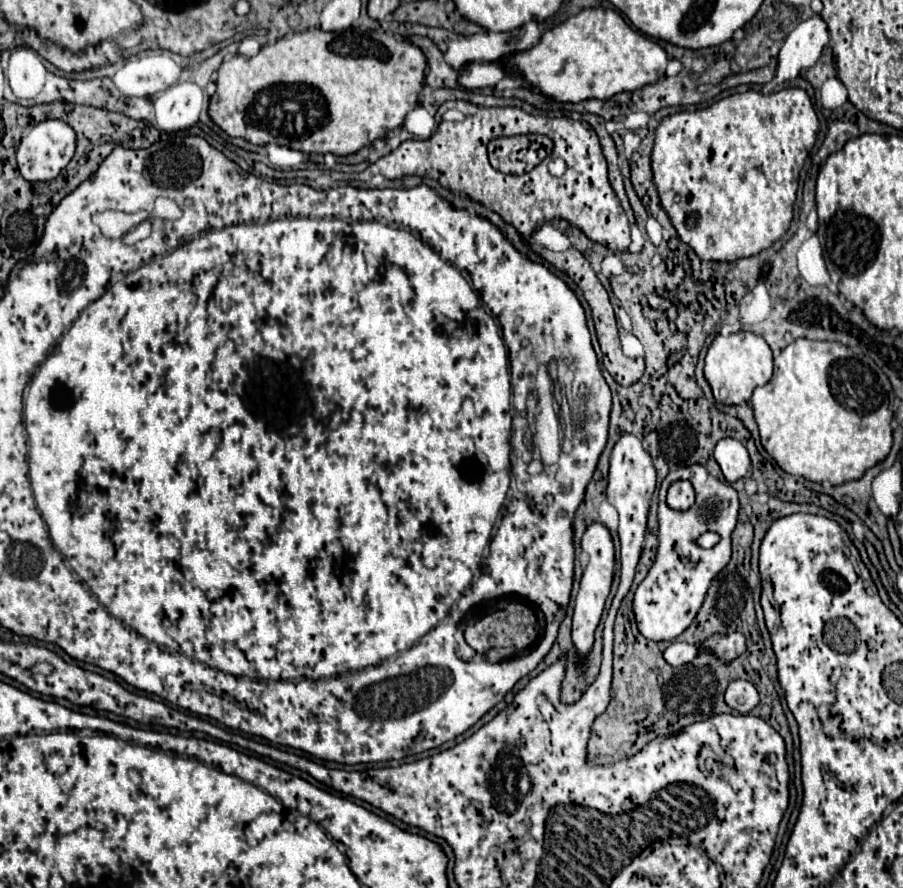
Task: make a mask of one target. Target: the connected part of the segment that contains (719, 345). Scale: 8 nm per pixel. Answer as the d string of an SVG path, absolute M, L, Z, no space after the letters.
M736 332L728 336L716 336L706 354L704 376L712 386L716 402L726 406L748 402L754 388L764 386L772 378L772 350L766 340L752 332Z

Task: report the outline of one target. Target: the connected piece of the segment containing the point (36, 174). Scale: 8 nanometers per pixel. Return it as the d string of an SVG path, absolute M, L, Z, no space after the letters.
M44 120L36 124L24 138L22 144L16 152L18 156L18 170L28 182L40 182L40 180L54 180L60 170L70 162L74 156L74 146L76 146L76 134L68 124L62 120Z

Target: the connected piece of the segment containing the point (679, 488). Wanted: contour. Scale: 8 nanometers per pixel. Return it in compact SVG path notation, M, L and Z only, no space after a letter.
M688 480L682 482L674 482L668 488L668 496L666 496L666 504L676 510L676 512L684 512L694 504L694 492L692 492L692 484L688 484Z

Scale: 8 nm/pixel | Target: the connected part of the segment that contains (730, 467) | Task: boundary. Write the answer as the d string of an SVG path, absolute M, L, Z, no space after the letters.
M734 438L720 440L720 444L714 448L714 458L730 484L744 478L750 470L750 456L746 452L746 446Z

